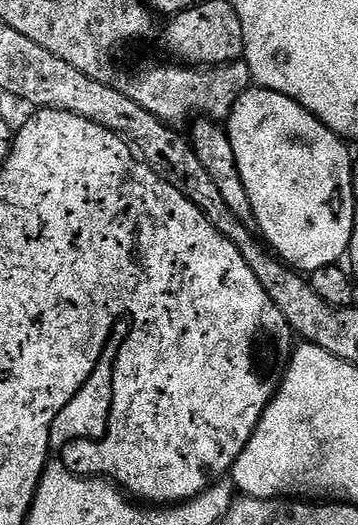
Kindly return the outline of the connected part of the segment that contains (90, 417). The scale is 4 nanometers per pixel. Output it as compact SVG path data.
M124 316L115 323L93 373L83 383L82 389L71 399L69 405L58 413L54 424L51 425L50 441L48 442L51 454L59 455L64 447L72 441L102 439L107 433L110 413L113 409L113 373L118 353L131 331L132 321L128 316Z

